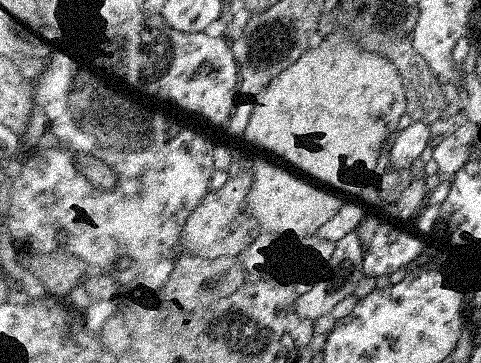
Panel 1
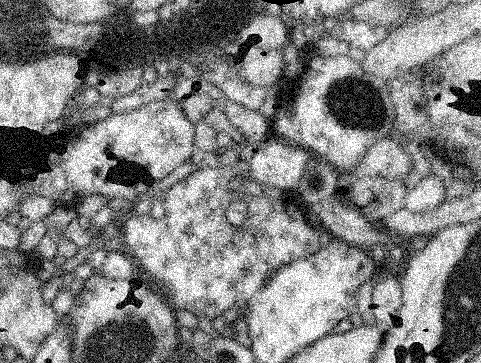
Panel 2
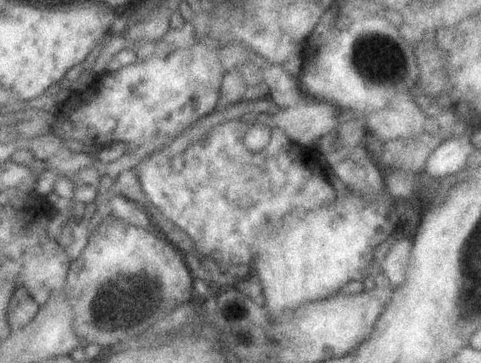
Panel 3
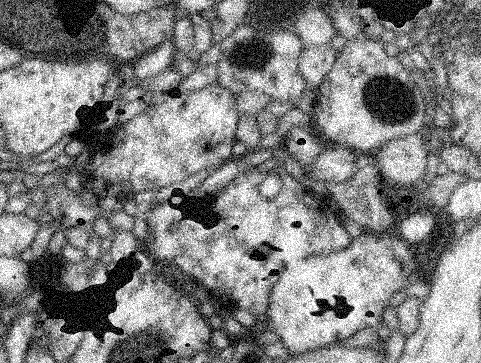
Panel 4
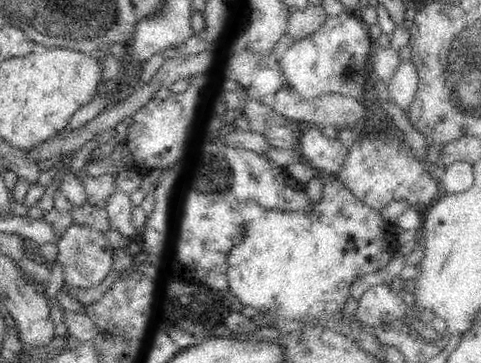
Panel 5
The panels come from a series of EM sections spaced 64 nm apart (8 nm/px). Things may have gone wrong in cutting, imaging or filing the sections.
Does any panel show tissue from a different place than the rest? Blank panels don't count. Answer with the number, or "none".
1

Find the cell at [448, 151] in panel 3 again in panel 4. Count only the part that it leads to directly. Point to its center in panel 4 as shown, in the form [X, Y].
[470, 201]

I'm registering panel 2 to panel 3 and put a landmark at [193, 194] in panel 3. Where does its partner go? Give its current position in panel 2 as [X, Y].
[175, 243]

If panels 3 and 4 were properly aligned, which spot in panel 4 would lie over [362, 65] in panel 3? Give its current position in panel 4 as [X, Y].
[375, 112]

